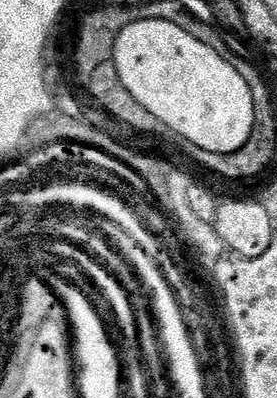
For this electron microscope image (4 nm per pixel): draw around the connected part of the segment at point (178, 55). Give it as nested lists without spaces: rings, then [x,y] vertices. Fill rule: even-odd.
[[[140,19],[128,23],[117,34],[113,60],[127,93],[131,93],[131,97],[135,97],[135,101],[139,101],[147,113],[159,117],[159,121],[163,121],[167,129],[176,133],[178,139],[199,145],[201,151],[220,155],[235,153],[249,140],[253,126],[259,121],[259,108],[253,88],[247,85],[247,81],[243,81],[243,77],[239,77],[228,59],[215,53],[215,49],[203,41],[191,37],[191,33],[179,29],[179,25],[171,25],[162,19]]]

